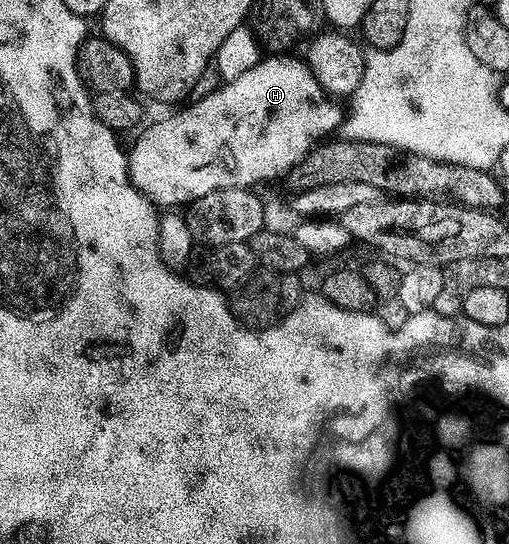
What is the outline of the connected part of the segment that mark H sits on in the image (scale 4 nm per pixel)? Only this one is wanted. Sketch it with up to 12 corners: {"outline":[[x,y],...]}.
{"outline":[[261,57],[127,151],[157,207],[285,175],[339,125],[307,61]]}

